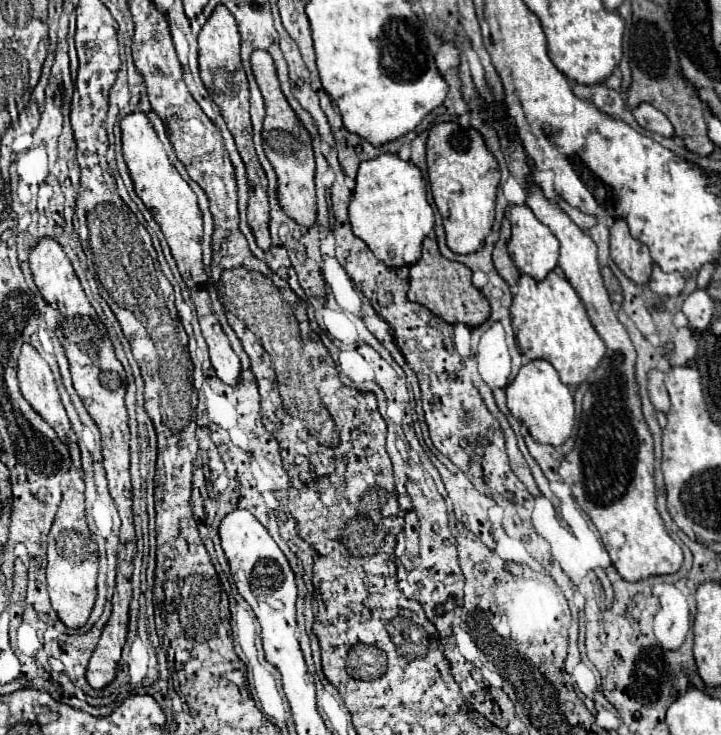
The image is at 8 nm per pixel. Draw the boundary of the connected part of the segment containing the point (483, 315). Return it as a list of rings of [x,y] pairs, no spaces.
[[[425,237],[421,259],[411,265],[407,297],[411,301],[417,301],[417,303],[429,307],[435,315],[439,315],[447,323],[465,323],[469,327],[477,327],[489,317],[489,301],[471,283],[471,275],[473,275],[473,271],[469,267],[465,267],[463,263],[445,259],[439,253],[437,241],[431,237]]]

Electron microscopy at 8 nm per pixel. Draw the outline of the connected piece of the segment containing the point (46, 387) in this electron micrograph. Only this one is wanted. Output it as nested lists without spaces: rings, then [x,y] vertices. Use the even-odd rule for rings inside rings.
[[[29,343],[23,345],[19,355],[19,385],[23,397],[29,405],[57,431],[57,435],[67,443],[71,421],[61,403],[55,377],[47,361]]]

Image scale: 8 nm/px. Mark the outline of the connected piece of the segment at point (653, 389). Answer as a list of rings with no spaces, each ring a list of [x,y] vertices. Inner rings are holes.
[[[651,371],[649,373],[649,397],[651,397],[651,403],[655,405],[657,411],[663,411],[667,413],[671,403],[669,403],[669,393],[665,389],[665,375],[661,371]]]

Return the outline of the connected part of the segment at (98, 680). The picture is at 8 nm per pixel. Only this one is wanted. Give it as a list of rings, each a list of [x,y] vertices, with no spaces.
[[[117,581],[117,587],[119,591],[113,599],[113,613],[101,633],[101,639],[87,667],[87,681],[93,689],[103,689],[115,679],[117,663],[121,659],[121,649],[127,637],[131,581]]]

